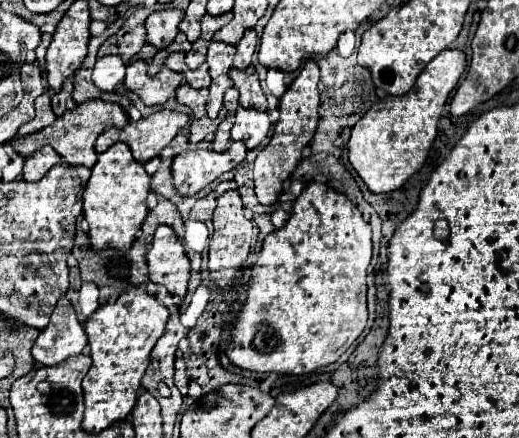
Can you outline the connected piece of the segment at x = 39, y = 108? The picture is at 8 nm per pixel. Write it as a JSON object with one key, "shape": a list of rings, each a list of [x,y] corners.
{"shape":[[[43,93],[37,101],[35,101],[35,119],[29,121],[27,125],[23,125],[19,129],[19,135],[29,135],[29,133],[37,133],[41,131],[43,127],[51,125],[55,121],[55,115],[51,111],[51,105],[49,105],[49,95]]]}

